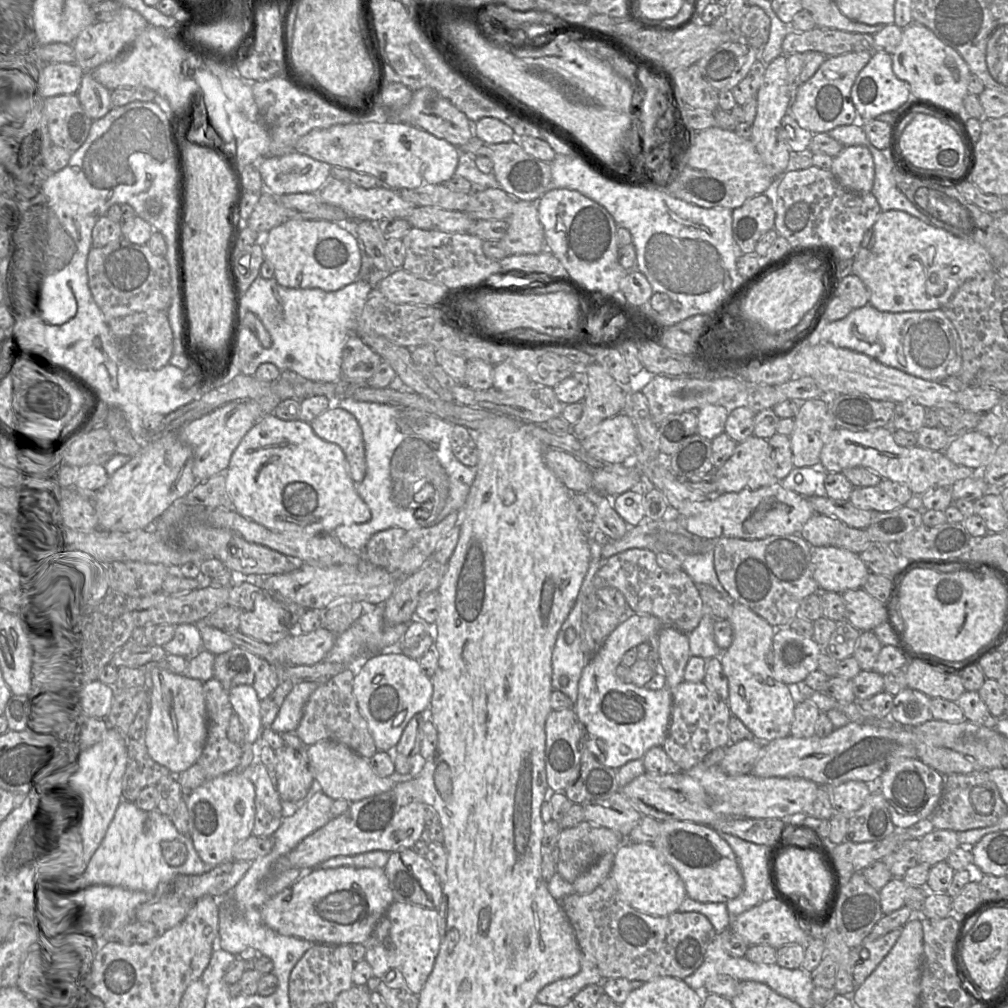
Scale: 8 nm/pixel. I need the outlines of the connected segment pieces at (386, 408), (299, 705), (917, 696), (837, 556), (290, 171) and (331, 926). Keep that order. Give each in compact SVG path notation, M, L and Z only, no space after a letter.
M351 396L342 398L338 405L354 415L362 429L366 475L362 482L356 483L356 490L372 514L371 519L366 523L342 524L334 529L334 535L343 545L356 551L364 551L370 538L377 532L392 527L413 529L434 526L450 513L464 508L476 477L476 466L472 468L463 465L453 454L451 447L453 425L451 423L437 416L428 416L417 409L403 409L388 404L357 401Z
M327 680L302 681L295 683L286 696L273 723L272 730L278 734L295 732L304 712L305 705L312 693Z
M906 687L893 699L890 717L902 726L918 726L933 719L927 695Z
M833 545L813 548L812 563L819 592L843 594L847 590L863 588L870 573L859 554Z
M295 151L281 156L267 155L257 164L264 188L277 197L318 193L331 170L330 164Z
M314 868L268 899L260 909L260 917L276 932L312 943L364 944L393 902L389 880L382 868Z

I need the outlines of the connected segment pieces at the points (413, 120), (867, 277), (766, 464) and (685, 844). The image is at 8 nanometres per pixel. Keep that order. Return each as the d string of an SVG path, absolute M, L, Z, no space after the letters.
M430 87L413 91L410 102L403 108L386 110L386 118L419 127L456 147L463 146L474 136L474 124L467 116Z
M901 210L881 211L875 224L865 233L858 253L853 258L852 266L852 273L858 276L869 290L869 304L879 311L884 312L931 311L941 309L964 282L980 273L985 273L990 270L995 270L993 261L989 253L981 245L955 236L932 224L926 224L918 218Z
M755 435L737 443L731 457L714 471L718 494L757 490L777 481L768 441Z
M675 820L661 822L660 833L652 845L680 876L689 898L701 903L726 903L738 897L742 892L744 879L738 865L737 857L728 843L720 837L718 831L712 827Z

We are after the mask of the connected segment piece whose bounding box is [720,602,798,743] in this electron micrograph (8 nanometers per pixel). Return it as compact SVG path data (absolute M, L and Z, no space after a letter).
M732 602L732 613L727 620L733 630L733 642L722 652L720 661L728 679L727 703L732 715L739 718L759 742L767 743L790 735L798 696L793 687L775 678L766 662L776 629L750 608L737 602Z

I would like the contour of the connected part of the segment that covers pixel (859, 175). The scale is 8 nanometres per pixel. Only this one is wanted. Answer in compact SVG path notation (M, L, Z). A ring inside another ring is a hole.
M844 146L833 158L830 171L845 189L870 193L875 178L873 157L866 146Z

